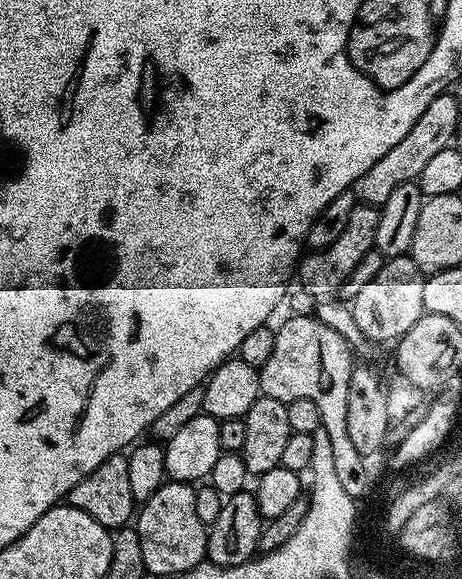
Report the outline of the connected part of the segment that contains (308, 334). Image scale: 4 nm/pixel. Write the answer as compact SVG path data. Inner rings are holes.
M316 316L293 317L285 321L277 329L273 337L273 350L265 362L260 362L259 372L261 375L261 391L264 396L271 399L279 399L283 402L294 401L295 399L311 399L315 407L319 407L321 416L321 428L327 430L330 435L331 451L335 455L335 472L339 484L347 490L347 495L354 499L362 499L369 493L369 484L375 479L369 467L365 465L365 457L359 455L355 448L355 442L347 431L347 387L351 387L351 371L355 364L353 358L354 346L339 331L327 327L327 323L318 321Z

